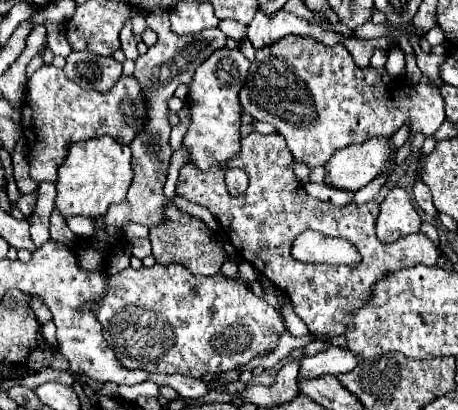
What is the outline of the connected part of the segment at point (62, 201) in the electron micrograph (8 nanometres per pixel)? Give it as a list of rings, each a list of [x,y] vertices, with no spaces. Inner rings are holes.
[[[94,137],[88,141],[74,143],[68,151],[64,165],[58,169],[56,209],[64,219],[72,215],[82,215],[90,219],[102,217],[106,215],[112,203],[124,201],[132,185],[132,179],[134,179],[134,171],[132,171],[130,147],[120,147],[120,143],[108,137]]]

